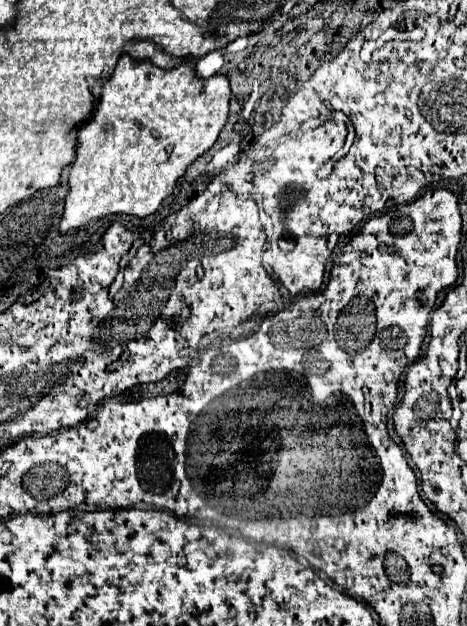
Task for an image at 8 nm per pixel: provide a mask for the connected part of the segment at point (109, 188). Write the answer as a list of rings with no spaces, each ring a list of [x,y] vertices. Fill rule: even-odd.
[[[121,56],[113,76],[103,84],[101,98],[91,116],[77,132],[75,162],[69,172],[69,192],[65,196],[59,232],[75,234],[77,230],[85,230],[91,220],[109,214],[127,214],[137,218],[153,214],[175,190],[175,184],[185,174],[187,166],[217,142],[217,136],[227,122],[229,96],[231,90],[225,76],[203,80],[193,72],[191,64],[161,70],[151,62],[137,62],[129,56]]]

